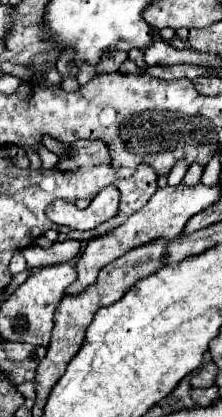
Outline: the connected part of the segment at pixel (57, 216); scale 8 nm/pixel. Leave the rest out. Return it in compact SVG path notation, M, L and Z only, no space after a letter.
M110 185L104 187L86 209L78 209L74 203L58 199L46 209L46 215L56 225L66 225L78 231L90 231L112 219L118 211L118 203L120 203L120 191L116 191L116 187Z

